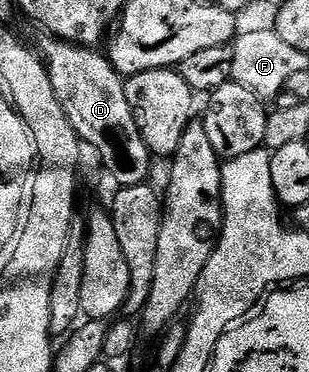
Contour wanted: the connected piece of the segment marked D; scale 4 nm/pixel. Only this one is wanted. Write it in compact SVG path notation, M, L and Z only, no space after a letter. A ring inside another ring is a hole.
M53 36L43 37L40 57L46 63L46 71L52 80L52 92L68 116L68 124L100 152L101 169L116 176L121 187L140 186L150 174L152 155L140 136L140 128L128 108L128 96L123 75L116 72L101 49L89 46L75 46Z

